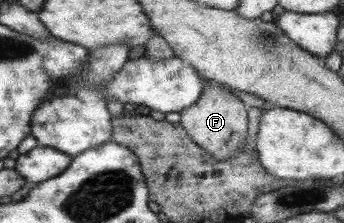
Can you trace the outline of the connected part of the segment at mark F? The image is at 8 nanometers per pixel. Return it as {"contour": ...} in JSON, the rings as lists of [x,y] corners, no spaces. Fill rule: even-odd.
{"contour":[[[205,83],[205,91],[201,99],[190,108],[183,109],[178,113],[180,117],[179,125],[191,135],[192,141],[196,142],[207,154],[211,154],[216,161],[228,161],[238,154],[238,149],[242,141],[248,135],[248,117],[246,117],[246,105],[235,94],[229,90],[224,90],[220,86],[209,86]],[[238,137],[238,143],[234,139]]]}

